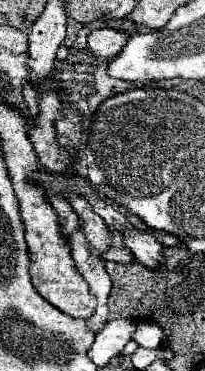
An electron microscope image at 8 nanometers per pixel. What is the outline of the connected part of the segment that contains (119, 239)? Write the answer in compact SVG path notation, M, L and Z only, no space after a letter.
M114 232L112 248L108 252L104 252L102 258L112 260L112 262L120 262L120 264L132 264L134 262L134 254L128 250L128 246L124 246L124 236L120 232Z

